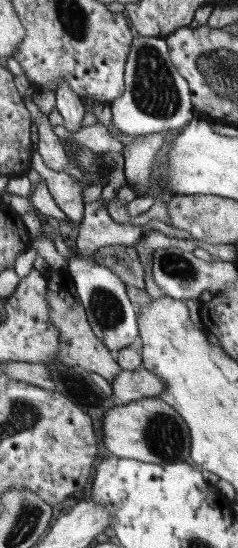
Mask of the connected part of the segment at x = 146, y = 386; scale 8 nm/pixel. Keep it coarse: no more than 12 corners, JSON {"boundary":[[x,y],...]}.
{"boundary":[[121,371],[113,381],[113,397],[125,405],[165,391],[159,375]]}

